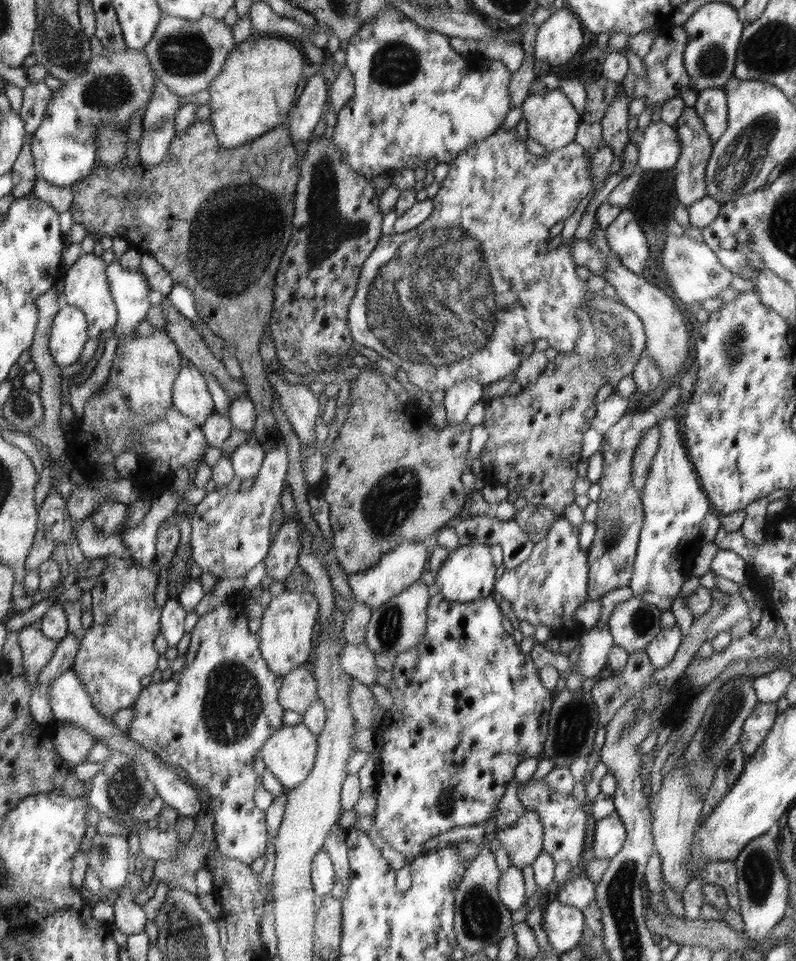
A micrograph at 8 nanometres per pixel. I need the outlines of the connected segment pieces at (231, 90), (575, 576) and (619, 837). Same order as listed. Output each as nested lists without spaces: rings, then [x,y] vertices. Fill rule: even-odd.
[[[260,38],[256,46],[248,40],[236,45],[223,71],[208,88],[208,104],[212,110],[209,121],[214,125],[219,143],[224,148],[239,147],[284,124],[296,98],[304,66],[306,60],[302,52],[292,42],[282,38]]]
[[[560,516],[548,529],[543,540],[535,544],[531,557],[520,567],[506,569],[496,581],[496,592],[512,603],[519,622],[526,620],[532,626],[543,624],[560,633],[574,628],[576,609],[588,600],[587,552],[579,546],[579,528]]]
[[[612,811],[602,820],[597,820],[595,829],[592,846],[595,858],[614,858],[623,847],[627,835],[622,819]]]

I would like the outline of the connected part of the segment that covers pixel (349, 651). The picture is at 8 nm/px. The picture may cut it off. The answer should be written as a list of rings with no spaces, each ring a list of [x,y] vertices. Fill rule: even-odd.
[[[344,641],[342,656],[340,656],[340,664],[352,678],[369,687],[375,684],[376,676],[380,674],[380,668],[376,664],[374,653],[368,649],[365,643],[350,644]]]

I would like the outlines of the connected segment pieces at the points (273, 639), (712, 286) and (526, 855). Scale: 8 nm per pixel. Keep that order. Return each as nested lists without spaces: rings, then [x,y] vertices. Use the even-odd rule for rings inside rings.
[[[285,590],[280,596],[272,597],[270,604],[264,608],[261,627],[257,631],[264,661],[270,666],[272,672],[283,677],[294,669],[303,667],[304,662],[312,654],[314,626],[316,626],[318,613],[318,601],[315,594],[308,591],[300,593]]]
[[[667,234],[664,249],[662,250],[662,264],[664,272],[668,276],[668,282],[674,290],[674,294],[684,304],[701,303],[707,298],[716,298],[722,290],[730,287],[734,273],[729,271],[718,258],[718,255],[707,245],[697,238],[690,238],[688,235],[676,237]]]
[[[525,812],[514,824],[496,830],[511,866],[523,869],[543,851],[543,826],[537,812]]]

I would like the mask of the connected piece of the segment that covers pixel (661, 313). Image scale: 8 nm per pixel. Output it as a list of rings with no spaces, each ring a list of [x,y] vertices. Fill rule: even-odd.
[[[597,220],[595,222],[595,229],[593,239],[591,236],[588,242],[593,247],[598,247],[602,251],[602,254],[605,254],[605,257],[607,258],[605,272],[603,272],[602,277],[616,289],[622,304],[630,310],[633,310],[643,323],[647,338],[645,349],[661,370],[661,379],[662,382],[664,382],[665,393],[667,388],[672,385],[674,381],[678,380],[678,376],[676,375],[682,368],[685,368],[686,360],[688,360],[688,352],[690,352],[688,349],[689,334],[683,322],[682,312],[660,287],[648,283],[645,277],[640,274],[634,274],[621,265],[619,258],[608,246],[605,228],[599,226]]]

